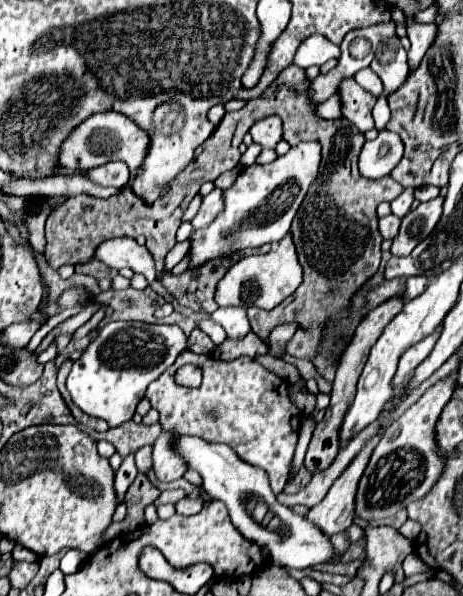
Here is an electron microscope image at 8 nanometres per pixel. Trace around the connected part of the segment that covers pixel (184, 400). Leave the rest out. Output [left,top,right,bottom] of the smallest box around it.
[146,350,302,494]

